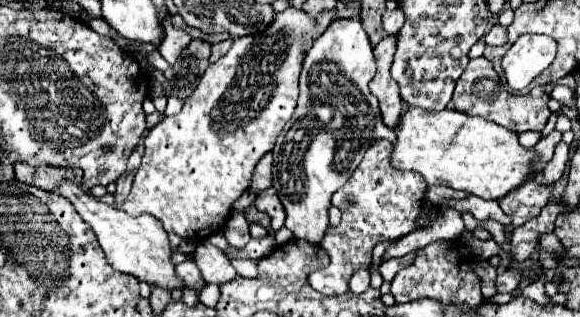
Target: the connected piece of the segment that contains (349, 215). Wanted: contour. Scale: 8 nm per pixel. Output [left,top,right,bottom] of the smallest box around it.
[308,139,426,297]

